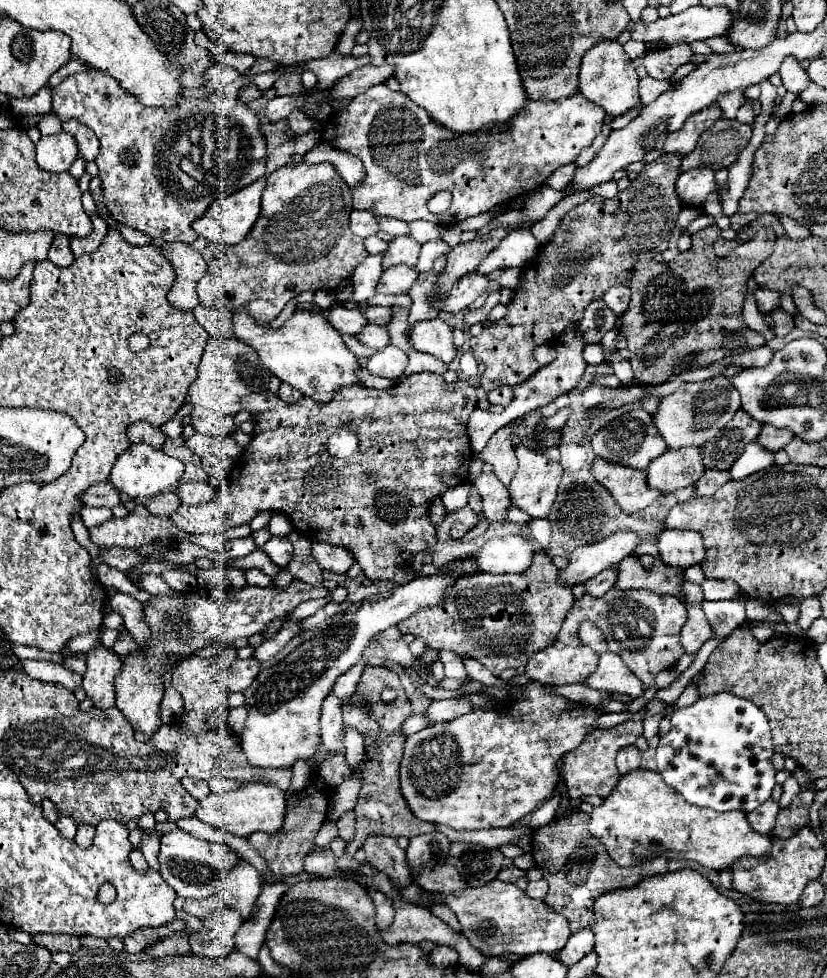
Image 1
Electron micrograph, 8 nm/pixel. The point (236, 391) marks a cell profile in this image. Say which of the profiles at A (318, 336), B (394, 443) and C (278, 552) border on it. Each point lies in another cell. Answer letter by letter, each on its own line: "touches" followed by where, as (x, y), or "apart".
A: touches (257, 355)
B: touches (251, 393)
C: apart

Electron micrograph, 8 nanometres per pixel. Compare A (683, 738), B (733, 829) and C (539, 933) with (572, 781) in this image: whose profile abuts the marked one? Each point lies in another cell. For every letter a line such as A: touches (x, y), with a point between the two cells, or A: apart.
A: apart
B: touches (615, 788)
C: apart

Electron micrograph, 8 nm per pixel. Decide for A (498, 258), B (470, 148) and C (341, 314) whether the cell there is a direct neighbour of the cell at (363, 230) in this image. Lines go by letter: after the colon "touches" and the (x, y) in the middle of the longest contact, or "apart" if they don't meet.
A: apart
B: touches (366, 212)
C: apart

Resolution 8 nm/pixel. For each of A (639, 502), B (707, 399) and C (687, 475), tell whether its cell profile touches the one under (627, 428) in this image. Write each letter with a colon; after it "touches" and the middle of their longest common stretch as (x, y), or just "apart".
A: touches (620, 464)
B: touches (659, 432)
C: touches (654, 459)

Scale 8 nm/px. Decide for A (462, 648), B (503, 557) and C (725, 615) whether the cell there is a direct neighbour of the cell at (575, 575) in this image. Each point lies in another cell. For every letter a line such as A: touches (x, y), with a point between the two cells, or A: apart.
A: touches (562, 580)
B: apart
C: apart

